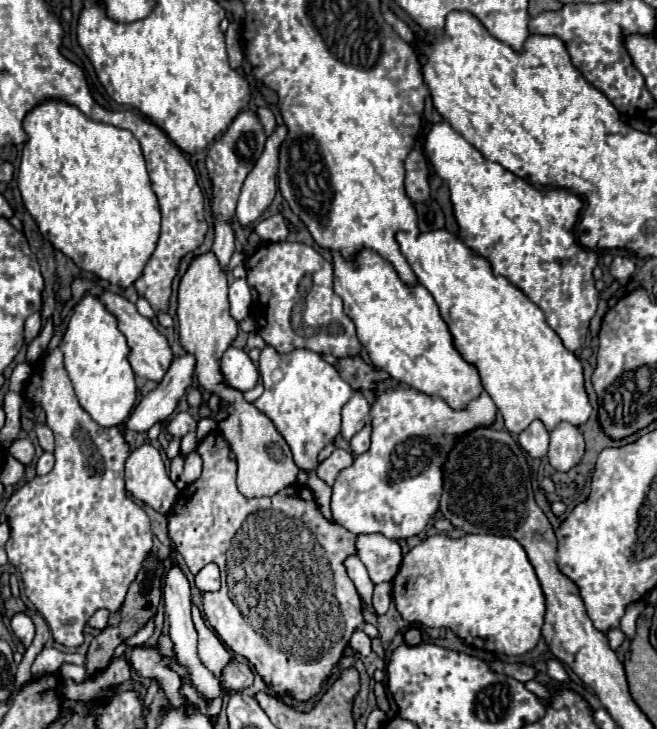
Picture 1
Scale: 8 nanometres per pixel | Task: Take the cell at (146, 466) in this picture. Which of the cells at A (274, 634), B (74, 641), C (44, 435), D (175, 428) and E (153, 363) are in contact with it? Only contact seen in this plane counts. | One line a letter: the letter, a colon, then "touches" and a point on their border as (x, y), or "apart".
A: touches (173, 504)
B: touches (124, 482)
C: apart
D: apart
E: apart

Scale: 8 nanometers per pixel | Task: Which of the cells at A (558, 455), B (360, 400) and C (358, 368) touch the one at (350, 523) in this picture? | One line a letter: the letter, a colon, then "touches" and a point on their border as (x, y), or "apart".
A: apart
B: touches (368, 414)
C: touches (379, 382)

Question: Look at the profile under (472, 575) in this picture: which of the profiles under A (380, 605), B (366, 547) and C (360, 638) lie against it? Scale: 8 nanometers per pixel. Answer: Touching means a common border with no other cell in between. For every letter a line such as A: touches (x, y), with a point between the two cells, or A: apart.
A: touches (392, 591)
B: touches (399, 567)
C: apart

